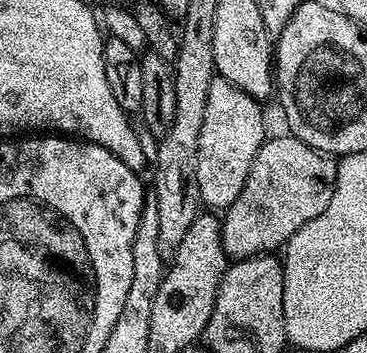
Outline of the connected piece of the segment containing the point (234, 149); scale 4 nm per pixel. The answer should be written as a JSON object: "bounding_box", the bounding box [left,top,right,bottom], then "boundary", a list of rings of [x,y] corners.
{"bounding_box":[195,77,268,209],"boundary":[[[216,77],[209,85],[209,99],[205,101],[205,119],[201,121],[201,135],[197,137],[197,157],[195,158],[197,189],[204,208],[226,209],[233,201],[237,201],[237,197],[249,177],[253,157],[268,134],[267,127],[263,124],[263,111],[259,107],[262,106],[258,100],[249,93],[237,89],[237,85],[233,85],[229,81]]]}

